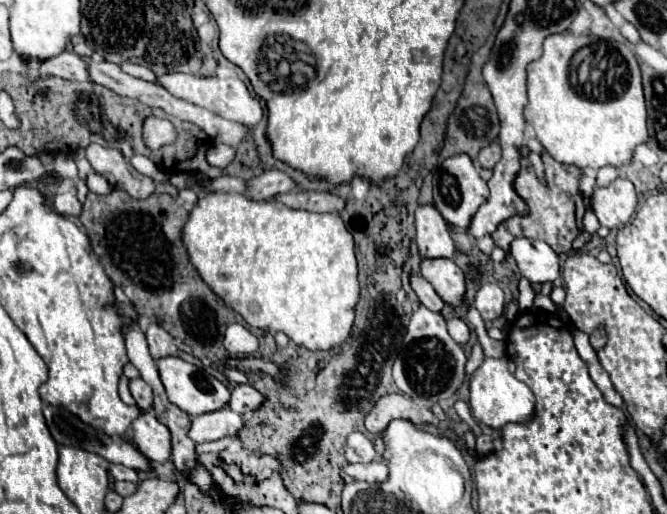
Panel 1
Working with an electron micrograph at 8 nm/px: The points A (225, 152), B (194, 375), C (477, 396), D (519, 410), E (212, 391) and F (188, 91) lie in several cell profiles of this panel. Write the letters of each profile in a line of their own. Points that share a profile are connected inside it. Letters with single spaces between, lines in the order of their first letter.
A
B E
C D
F

